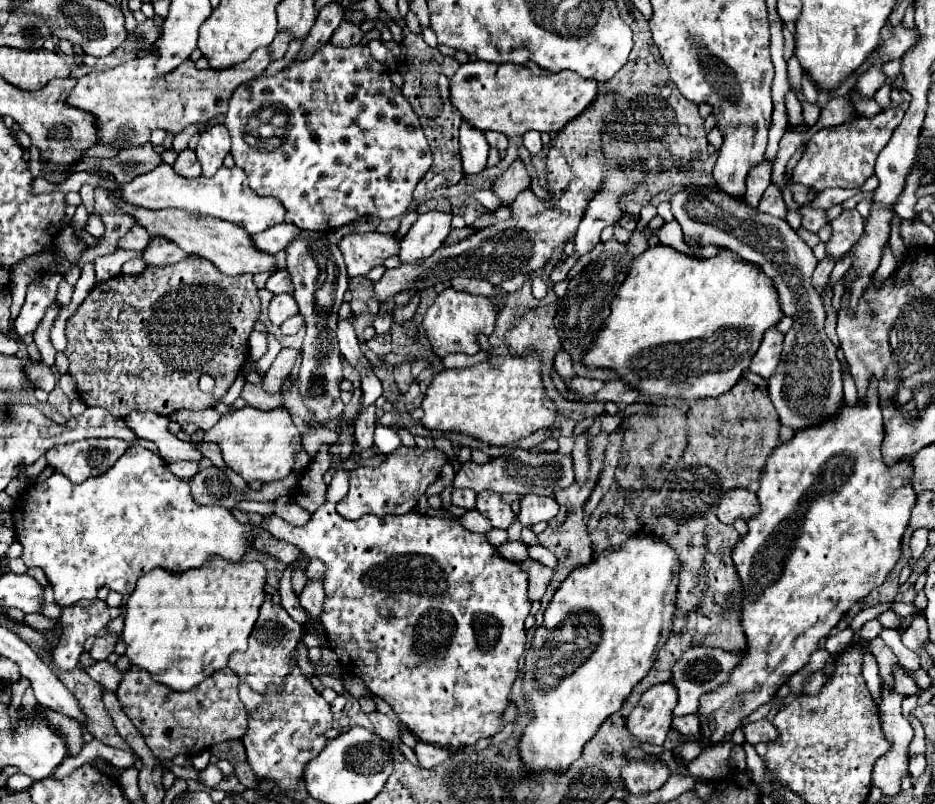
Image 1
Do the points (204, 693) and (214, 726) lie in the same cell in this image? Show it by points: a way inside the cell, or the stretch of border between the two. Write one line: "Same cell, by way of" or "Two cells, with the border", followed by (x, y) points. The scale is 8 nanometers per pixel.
Same cell, by way of (192, 700)

